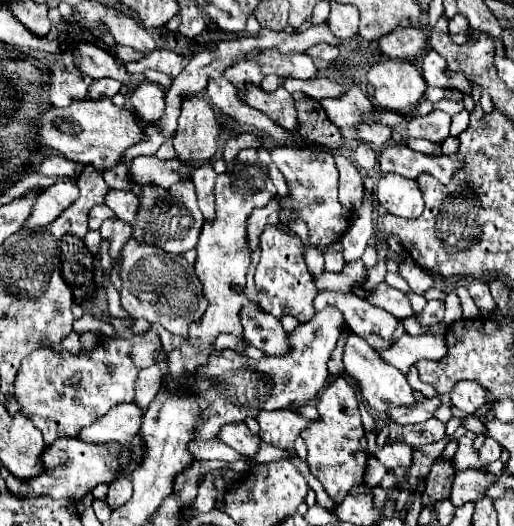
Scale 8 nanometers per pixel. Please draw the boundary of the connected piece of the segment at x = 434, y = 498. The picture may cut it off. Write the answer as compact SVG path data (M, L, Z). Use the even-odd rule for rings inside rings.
M438 458L426 478L426 486L422 492L422 504L424 506L432 506L440 500L446 500L450 494L450 486L452 486L452 478L454 478L454 468L450 460L442 460Z

